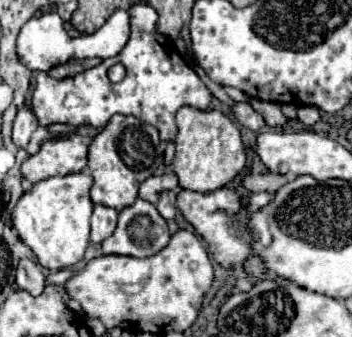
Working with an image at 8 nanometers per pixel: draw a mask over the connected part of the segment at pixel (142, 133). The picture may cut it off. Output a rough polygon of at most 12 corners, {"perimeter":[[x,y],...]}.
{"perimeter":[[114,114],[92,140],[94,204],[122,210],[164,162],[158,130]]}

